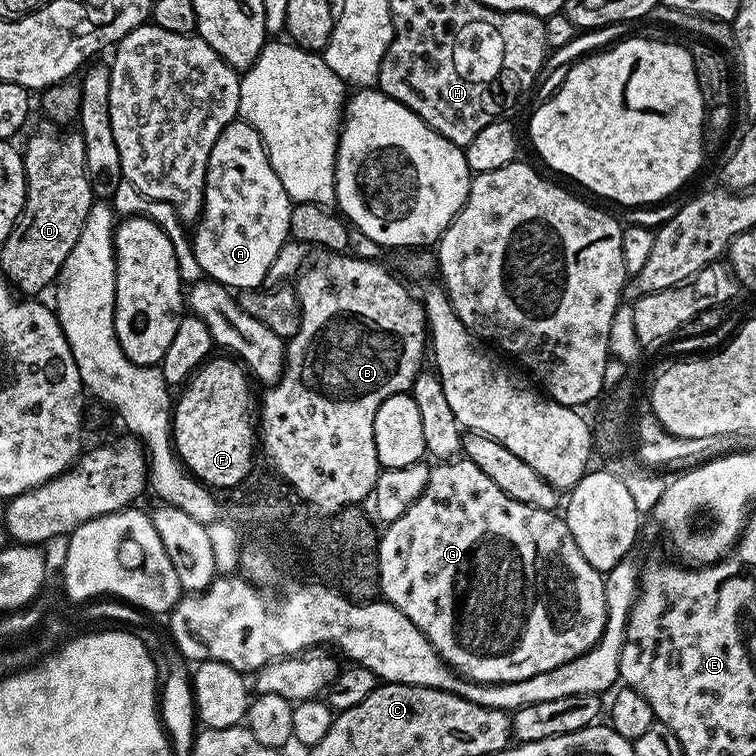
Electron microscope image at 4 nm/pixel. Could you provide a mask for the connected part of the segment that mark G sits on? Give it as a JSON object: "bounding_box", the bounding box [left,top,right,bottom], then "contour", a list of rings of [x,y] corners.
{"bounding_box":[379,458,606,684],"contour":[[[453,458],[431,465],[426,490],[404,511],[397,520],[391,521],[388,528],[379,533],[380,537],[380,591],[379,595],[387,600],[414,626],[426,634],[426,638],[434,646],[436,653],[442,657],[449,668],[461,677],[478,684],[506,684],[522,682],[526,678],[534,678],[546,670],[554,670],[554,666],[562,666],[562,662],[570,662],[583,652],[589,652],[604,632],[606,622],[606,598],[604,597],[604,576],[582,558],[582,550],[574,542],[563,515],[555,511],[547,512],[534,506],[526,506],[526,502],[518,502],[507,496],[474,462],[467,458]]]}

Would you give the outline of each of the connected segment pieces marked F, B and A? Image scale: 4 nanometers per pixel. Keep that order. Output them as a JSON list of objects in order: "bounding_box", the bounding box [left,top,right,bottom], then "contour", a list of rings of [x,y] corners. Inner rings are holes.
[{"bounding_box":[173,356,256,490],"contour":[[[218,356],[211,357],[206,360],[204,364],[200,366],[193,373],[191,380],[185,387],[186,392],[177,399],[173,409],[173,447],[178,457],[181,459],[181,463],[185,468],[193,475],[197,480],[207,487],[219,490],[219,488],[232,488],[235,489],[248,479],[254,470],[254,442],[256,443],[256,430],[254,422],[250,420],[250,388],[248,386],[248,374],[244,366],[236,361],[233,357],[225,356],[226,358],[218,358]]]},{"bounding_box":[258,256,430,514],"contour":[[[352,256],[313,259],[295,281],[300,299],[298,334],[287,341],[284,372],[265,391],[260,422],[258,418],[258,436],[264,439],[264,452],[276,467],[275,475],[320,514],[363,505],[363,500],[375,493],[382,469],[374,446],[374,414],[386,398],[411,389],[422,370],[420,363],[430,340],[423,303],[408,296],[382,265]]]},{"bounding_box":[190,118,293,290],"contour":[[[239,118],[232,120],[224,127],[222,134],[218,134],[218,142],[214,142],[214,150],[210,150],[210,158],[206,166],[206,178],[204,179],[204,209],[200,211],[199,220],[195,221],[196,233],[193,231],[190,236],[192,242],[191,259],[196,259],[197,266],[204,271],[201,273],[207,279],[214,280],[229,290],[259,289],[264,284],[266,274],[270,270],[270,262],[274,262],[274,258],[278,258],[278,250],[282,250],[282,246],[288,243],[290,239],[290,214],[293,203],[286,194],[286,186],[282,186],[282,182],[278,182],[278,174],[274,174],[274,166],[270,166],[270,158],[267,150],[264,149],[264,143],[258,134],[258,130],[254,130],[254,126],[246,123],[245,120]]]}]

